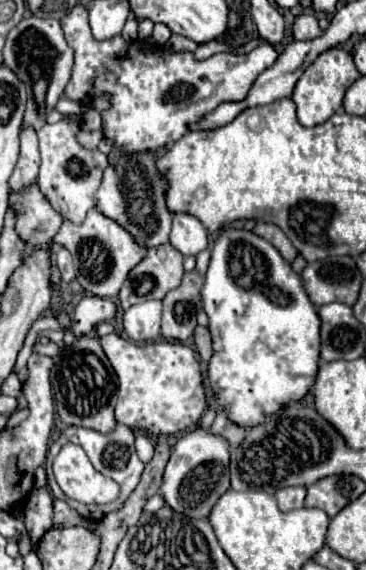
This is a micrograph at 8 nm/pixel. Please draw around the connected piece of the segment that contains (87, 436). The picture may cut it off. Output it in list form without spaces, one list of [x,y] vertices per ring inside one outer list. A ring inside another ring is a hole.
[[[116,424],[116,428],[114,428],[110,434],[100,434],[100,432],[90,430],[90,428],[68,426],[68,428],[60,434],[60,438],[58,438],[56,442],[52,442],[50,448],[48,448],[46,464],[44,464],[44,468],[46,468],[46,472],[48,472],[48,478],[54,478],[54,476],[52,476],[52,460],[54,460],[54,456],[56,456],[58,450],[60,450],[64,444],[68,444],[68,442],[74,442],[74,444],[78,444],[78,446],[82,446],[82,448],[86,450],[86,454],[88,454],[90,462],[94,464],[94,468],[96,468],[98,472],[102,472],[104,476],[112,478],[112,480],[120,486],[120,496],[118,496],[114,502],[104,504],[104,506],[88,506],[88,504],[76,502],[76,500],[72,500],[72,498],[66,498],[64,494],[62,494],[62,500],[68,502],[74,510],[78,510],[84,518],[90,518],[90,520],[100,520],[100,518],[104,518],[108,512],[118,510],[118,508],[124,504],[124,500],[132,494],[132,490],[136,488],[136,484],[138,484],[138,480],[140,480],[140,474],[142,474],[142,470],[144,470],[144,462],[138,458],[136,448],[134,448],[134,432],[132,432],[132,428],[128,428],[128,426],[124,426],[124,424]]]

